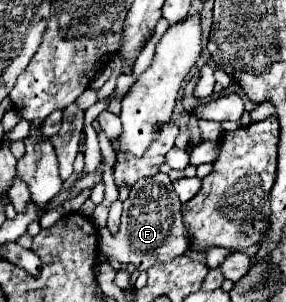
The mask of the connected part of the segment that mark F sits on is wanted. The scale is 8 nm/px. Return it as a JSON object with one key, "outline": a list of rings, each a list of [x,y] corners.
{"outline":[[[156,173],[152,179],[140,179],[124,201],[122,225],[116,237],[98,237],[98,247],[106,257],[116,259],[122,265],[132,265],[140,271],[156,263],[168,263],[190,249],[190,235],[184,229],[182,209],[178,195],[172,189],[172,181],[164,173]]]}

